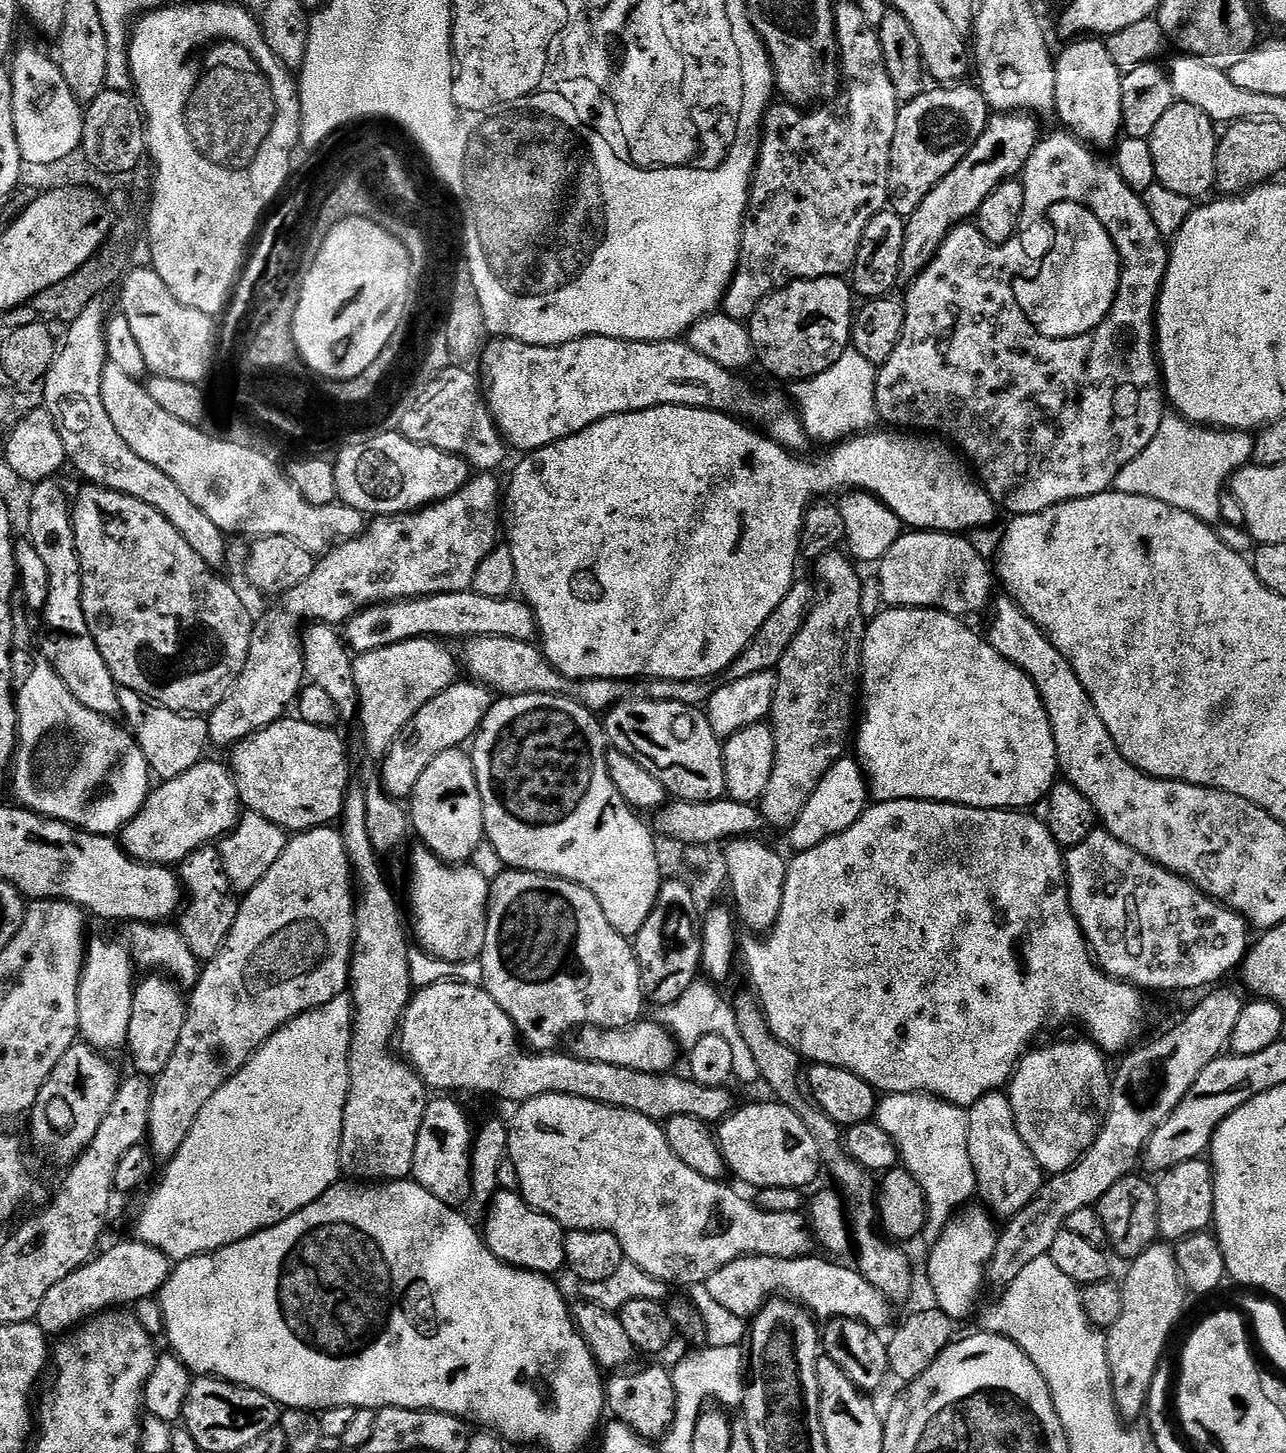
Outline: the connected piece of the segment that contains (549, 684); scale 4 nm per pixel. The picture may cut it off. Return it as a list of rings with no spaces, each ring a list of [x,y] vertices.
[[[474,636],[467,641],[462,652],[462,664],[473,681],[479,682],[493,693],[504,696],[522,694],[567,694],[597,714],[607,713],[608,709],[620,703],[629,695],[629,685],[622,680],[594,678],[593,680],[568,680],[546,659],[543,651],[535,643],[527,640],[511,640],[497,636]]]

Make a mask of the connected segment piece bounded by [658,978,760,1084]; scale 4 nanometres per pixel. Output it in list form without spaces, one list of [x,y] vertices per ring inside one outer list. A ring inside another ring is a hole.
[[[697,978],[690,986],[690,990],[686,990],[686,994],[682,994],[682,998],[678,998],[678,1002],[665,1004],[659,1009],[658,1019],[676,1037],[679,1047],[684,1050],[690,1050],[695,1044],[702,1042],[702,1038],[706,1038],[706,1034],[718,1034],[722,1038],[726,1038],[726,1042],[730,1042],[730,1048],[734,1050],[735,1079],[737,1081],[740,1079],[744,1084],[757,1083],[760,1075],[758,1061],[755,1060],[749,1044],[742,1038],[742,1030],[738,1030],[736,1009],[729,1001],[728,1004],[724,1001],[723,994],[715,987],[719,988],[707,979]]]

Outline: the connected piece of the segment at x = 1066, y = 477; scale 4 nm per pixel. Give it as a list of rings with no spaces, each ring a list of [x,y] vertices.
[[[1087,147],[1076,148],[1076,160],[1068,160],[1068,164],[1072,164],[1072,176],[1080,176],[1080,184],[1088,184],[1088,188],[1076,188],[1076,192],[1080,192],[1080,196],[1084,196],[1084,192],[1092,192],[1090,210],[1099,217],[1108,212],[1108,224],[1116,224],[1115,240],[1120,240],[1117,249],[1122,265],[1120,285],[1117,288],[1116,300],[1104,321],[1092,332],[1070,337],[1068,340],[1051,340],[1044,337],[1028,320],[1022,307],[1016,308],[1018,304],[1012,304],[1014,286],[1008,288],[1008,284],[1004,284],[1004,280],[1012,276],[1012,268],[1004,268],[1008,260],[1004,260],[1004,256],[996,260],[996,252],[992,252],[992,244],[989,240],[980,233],[975,223],[965,222],[953,228],[952,233],[944,239],[942,246],[936,251],[935,258],[926,265],[924,271],[915,280],[907,285],[908,296],[903,297],[906,322],[902,330],[902,338],[894,354],[890,354],[890,358],[879,365],[876,374],[876,411],[879,419],[888,423],[885,425],[895,426],[900,430],[919,430],[924,434],[939,434],[947,438],[970,461],[975,475],[987,488],[997,505],[1003,511],[1005,508],[1012,516],[1038,514],[1050,506],[1058,506],[1067,500],[1090,498],[1094,494],[1109,491],[1125,466],[1134,462],[1134,458],[1138,458],[1138,454],[1142,454],[1142,450],[1146,450],[1146,446],[1154,442],[1154,434],[1158,434],[1158,426],[1166,415],[1166,393],[1162,387],[1162,373],[1156,351],[1156,299],[1160,296],[1160,287],[1164,285],[1170,248],[1164,236],[1156,240],[1159,230],[1154,218],[1151,217],[1150,210],[1144,204],[1143,195],[1135,192],[1125,180],[1122,180],[1115,167],[1108,165],[1107,168],[1102,161],[1095,160],[1091,154],[1093,155]]]

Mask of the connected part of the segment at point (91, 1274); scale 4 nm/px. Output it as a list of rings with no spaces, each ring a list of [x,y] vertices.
[[[135,1238],[124,1240],[103,1252],[104,1249],[88,1263],[74,1270],[74,1274],[62,1278],[62,1282],[56,1286],[50,1286],[46,1298],[42,1298],[42,1306],[38,1306],[35,1319],[45,1334],[67,1333],[93,1314],[117,1306],[132,1306],[142,1298],[156,1296],[168,1281],[174,1267],[173,1261],[166,1254]]]

